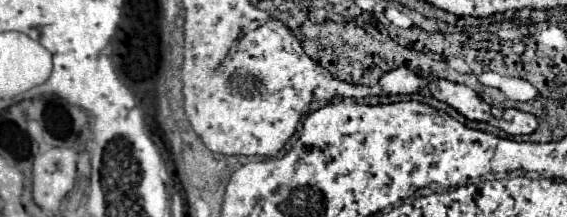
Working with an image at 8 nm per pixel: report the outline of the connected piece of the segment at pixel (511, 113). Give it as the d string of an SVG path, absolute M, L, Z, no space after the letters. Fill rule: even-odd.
M509 108L504 110L502 117L496 120L501 130L509 130L509 135L523 136L537 130L537 118L529 112Z

